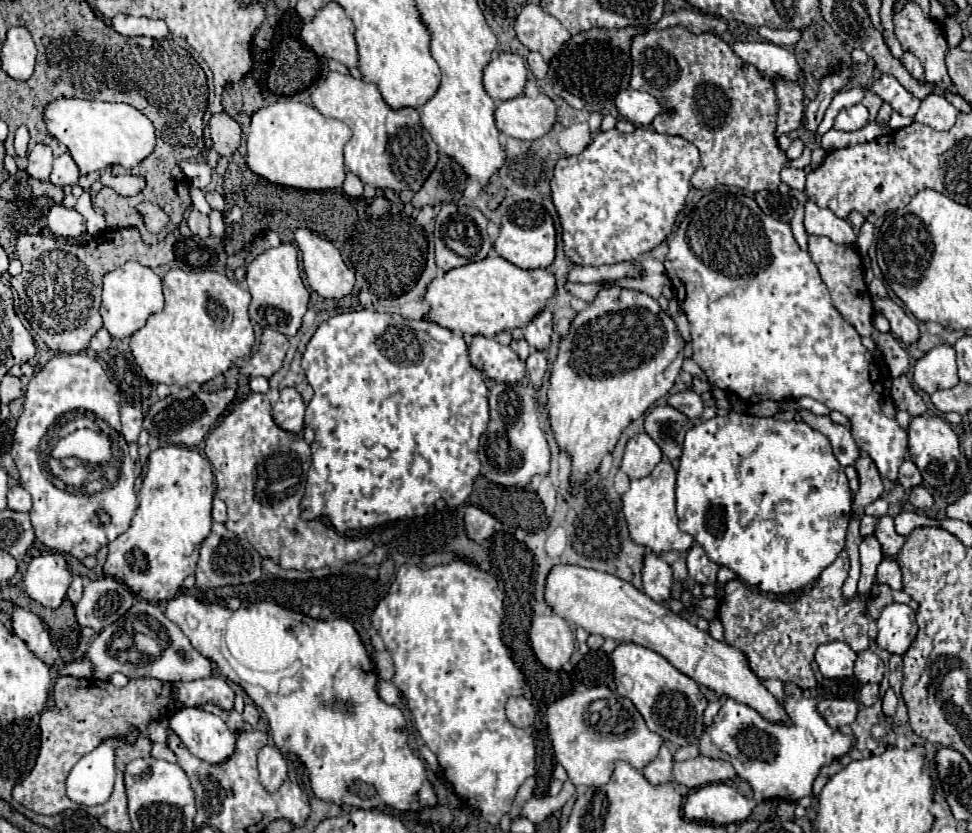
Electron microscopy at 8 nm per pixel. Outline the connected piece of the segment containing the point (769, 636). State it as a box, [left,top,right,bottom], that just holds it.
[718,550,868,688]

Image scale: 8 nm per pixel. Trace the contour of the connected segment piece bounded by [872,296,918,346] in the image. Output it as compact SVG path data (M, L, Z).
M872 296L872 304L874 310L880 312L888 322L890 322L890 332L902 340L906 346L914 344L918 340L918 324L890 298L880 298L880 296Z

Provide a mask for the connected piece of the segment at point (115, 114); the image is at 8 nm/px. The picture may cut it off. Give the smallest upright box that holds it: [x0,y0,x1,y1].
[44,98,156,174]

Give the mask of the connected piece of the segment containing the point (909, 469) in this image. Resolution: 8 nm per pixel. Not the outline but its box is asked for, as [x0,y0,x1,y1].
[898,460,922,488]

